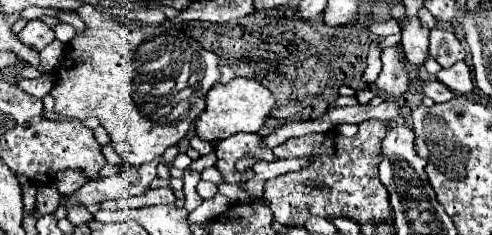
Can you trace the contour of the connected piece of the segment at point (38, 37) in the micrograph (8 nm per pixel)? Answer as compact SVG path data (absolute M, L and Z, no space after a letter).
M29 21L23 31L19 33L19 39L25 43L25 45L33 45L37 51L41 51L43 47L47 47L51 41L55 41L55 35L53 35L53 29L49 25L45 25L43 21Z

